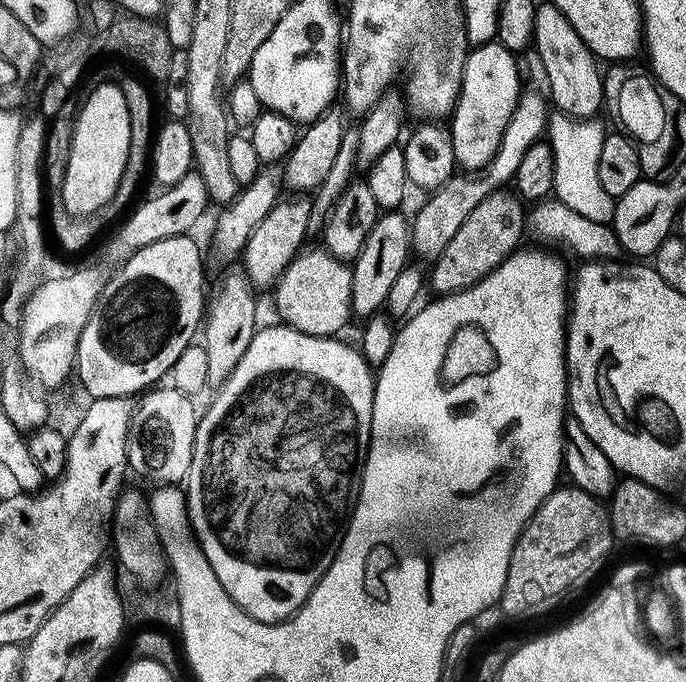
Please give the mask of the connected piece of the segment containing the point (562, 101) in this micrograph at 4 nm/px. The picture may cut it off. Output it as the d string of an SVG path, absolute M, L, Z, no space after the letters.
M551 2L537 3L533 39L536 56L544 67L545 78L548 79L547 95L555 111L564 112L573 120L595 117L596 111L605 107L602 68L599 68L601 65L597 57L592 55L586 42L582 42L578 30L574 30L574 26L568 21L566 14L558 10L558 6Z

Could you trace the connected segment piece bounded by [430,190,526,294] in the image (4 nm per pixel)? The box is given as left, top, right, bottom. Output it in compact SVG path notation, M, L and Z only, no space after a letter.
M512 190L491 192L486 198L482 198L482 202L478 202L478 206L474 206L474 210L470 210L470 218L466 218L466 222L462 222L462 226L458 226L458 234L454 234L454 238L450 238L446 250L442 250L442 254L436 257L431 265L432 272L430 268L430 288L433 288L433 293L447 294L461 292L463 288L478 283L521 247L520 239L523 236L526 236L525 201L521 200Z

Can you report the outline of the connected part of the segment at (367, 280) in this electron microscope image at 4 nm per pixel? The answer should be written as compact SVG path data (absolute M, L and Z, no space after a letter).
M388 210L381 215L374 230L370 230L358 258L351 265L353 317L367 318L377 315L388 303L390 286L394 286L398 274L402 274L404 265L409 263L412 230L409 217L399 216L400 214L399 211Z

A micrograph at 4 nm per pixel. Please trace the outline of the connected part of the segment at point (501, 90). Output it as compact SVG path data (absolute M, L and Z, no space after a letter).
M499 42L482 44L469 51L460 83L460 96L450 116L454 158L461 169L484 168L494 158L496 149L490 144L488 148L488 132L503 132L506 114L512 113L520 101L522 85L516 60L517 57Z

